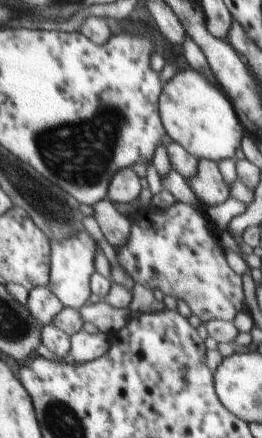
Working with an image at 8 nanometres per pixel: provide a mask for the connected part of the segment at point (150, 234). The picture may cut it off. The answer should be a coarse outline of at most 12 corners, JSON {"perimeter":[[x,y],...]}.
{"perimeter":[[192,204],[138,213],[116,249],[136,283],[203,324],[244,305]]}

